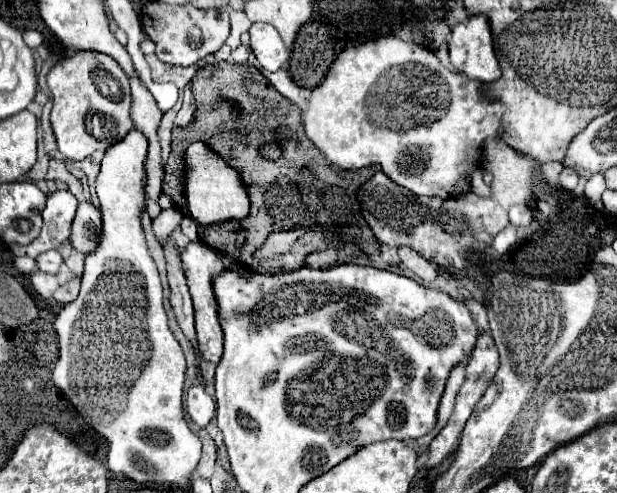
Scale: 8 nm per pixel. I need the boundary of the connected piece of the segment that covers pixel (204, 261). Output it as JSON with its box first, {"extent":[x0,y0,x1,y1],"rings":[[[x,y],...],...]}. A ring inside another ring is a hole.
{"extent":[180,241,224,363],"rings":[[[194,241],[188,243],[182,253],[180,253],[180,263],[182,263],[182,271],[188,279],[188,287],[190,287],[190,295],[194,301],[194,317],[196,317],[196,335],[198,335],[198,347],[202,353],[204,361],[210,363],[218,363],[222,357],[222,327],[218,321],[218,305],[216,305],[216,295],[212,291],[212,281],[214,277],[218,277],[224,271],[222,261],[216,257],[216,253],[204,245],[202,241]]]}

